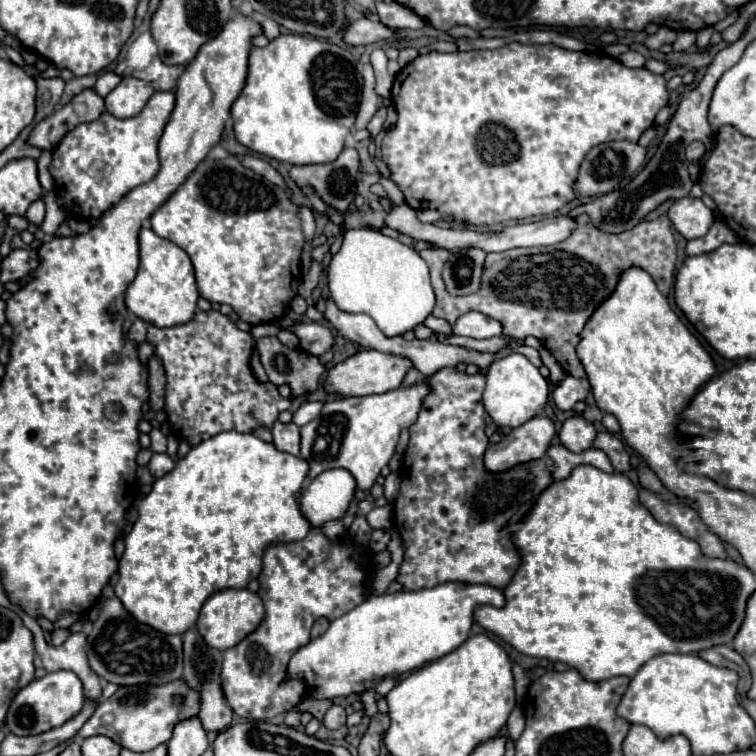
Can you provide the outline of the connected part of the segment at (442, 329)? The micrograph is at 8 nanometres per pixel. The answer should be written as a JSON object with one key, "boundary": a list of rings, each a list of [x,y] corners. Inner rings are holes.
{"boundary":[[[430,316],[424,322],[424,326],[428,326],[434,334],[448,334],[450,332],[450,324],[446,320],[440,320],[440,318],[434,318],[434,316]]]}

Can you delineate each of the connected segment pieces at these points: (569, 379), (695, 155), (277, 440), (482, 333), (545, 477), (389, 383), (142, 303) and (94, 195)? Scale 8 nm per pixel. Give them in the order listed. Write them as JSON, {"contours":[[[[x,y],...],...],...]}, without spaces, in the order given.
{"contours":[[[[566,376],[560,384],[554,386],[552,390],[552,398],[556,402],[556,406],[560,410],[572,410],[576,402],[586,400],[586,396],[590,394],[590,384],[586,378],[578,380],[574,376]]],[[[692,142],[692,144],[686,146],[686,160],[696,162],[696,160],[700,160],[704,156],[704,152],[706,152],[704,142]]],[[[276,422],[272,426],[272,436],[274,436],[274,446],[280,452],[288,452],[292,456],[298,456],[298,452],[300,452],[300,428],[294,422],[290,422],[290,424]]],[[[466,312],[452,326],[452,334],[470,336],[476,340],[488,340],[494,336],[502,336],[502,324],[480,312]]],[[[440,368],[428,378],[428,386],[430,392],[422,400],[414,424],[408,428],[410,444],[404,452],[400,468],[400,494],[394,504],[394,526],[400,532],[404,546],[404,558],[396,582],[400,582],[402,592],[434,588],[444,582],[490,584],[502,590],[512,580],[520,564],[520,556],[502,528],[518,520],[518,516],[524,514],[552,484],[550,462],[548,458],[540,458],[528,464],[518,464],[508,472],[486,472],[482,466],[482,456],[488,446],[482,404],[484,374],[478,372],[470,376],[468,372],[458,372],[456,368]]],[[[360,350],[358,354],[350,356],[348,360],[332,366],[328,370],[326,390],[328,392],[340,392],[344,396],[370,396],[370,394],[386,394],[392,390],[398,390],[408,370],[414,368],[412,360],[406,360],[406,356],[390,356],[386,352],[374,352],[374,350]]],[[[150,228],[140,230],[138,242],[140,242],[140,266],[134,282],[126,290],[126,306],[140,320],[160,328],[190,322],[198,310],[200,292],[196,288],[194,266],[188,254],[174,242],[156,236]]],[[[156,92],[146,108],[134,116],[120,120],[108,112],[104,112],[98,120],[86,122],[70,130],[64,140],[54,148],[52,152],[52,164],[50,164],[50,174],[54,178],[54,192],[64,206],[66,214],[78,220],[96,220],[102,216],[102,212],[122,200],[130,190],[148,184],[160,170],[158,162],[158,140],[162,136],[162,130],[174,110],[174,94],[172,92]]]]}

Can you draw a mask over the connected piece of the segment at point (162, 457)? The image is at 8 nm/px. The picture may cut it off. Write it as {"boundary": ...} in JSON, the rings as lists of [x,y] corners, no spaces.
{"boundary":[[[166,452],[164,454],[154,454],[148,468],[154,474],[154,478],[162,478],[166,472],[170,472],[174,468],[174,458],[170,458]]]}

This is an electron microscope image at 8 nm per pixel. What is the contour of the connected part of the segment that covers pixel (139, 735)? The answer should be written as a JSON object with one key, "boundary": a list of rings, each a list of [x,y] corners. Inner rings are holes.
{"boundary":[[[184,680],[166,684],[166,686],[120,686],[108,700],[100,702],[98,708],[94,710],[94,714],[86,720],[86,724],[78,730],[78,738],[88,738],[88,736],[108,736],[110,740],[114,740],[118,746],[132,750],[132,752],[148,752],[152,748],[156,748],[158,744],[164,744],[170,740],[172,736],[172,728],[178,720],[190,718],[198,714],[198,694],[192,692]]]}

